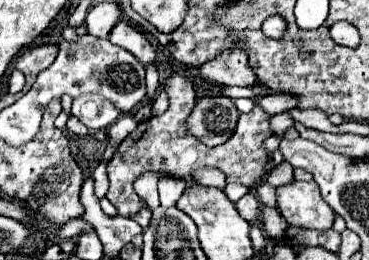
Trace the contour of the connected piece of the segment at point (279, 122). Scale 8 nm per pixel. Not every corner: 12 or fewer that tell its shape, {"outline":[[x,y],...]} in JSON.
{"outline":[[289,113],[271,117],[273,135],[283,137],[285,129],[293,125]]}

